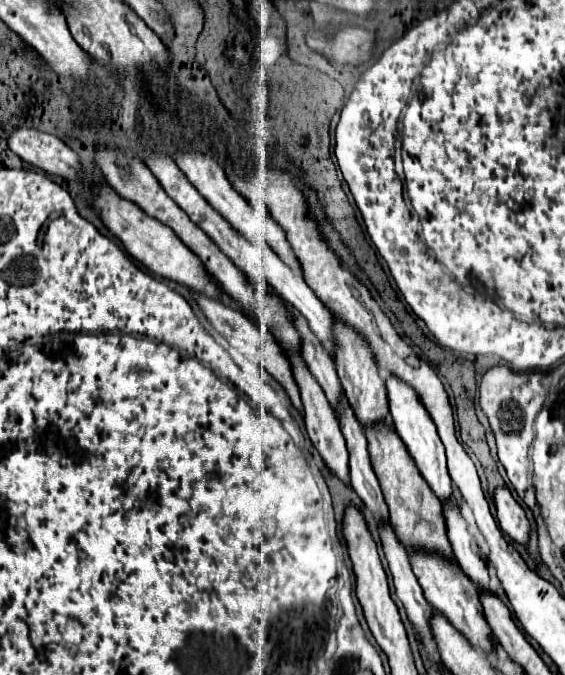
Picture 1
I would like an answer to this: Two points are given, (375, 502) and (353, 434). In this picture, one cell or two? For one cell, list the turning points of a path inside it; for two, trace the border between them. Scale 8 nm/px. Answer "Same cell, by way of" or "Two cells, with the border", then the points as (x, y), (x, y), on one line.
Same cell, by way of (361, 488)

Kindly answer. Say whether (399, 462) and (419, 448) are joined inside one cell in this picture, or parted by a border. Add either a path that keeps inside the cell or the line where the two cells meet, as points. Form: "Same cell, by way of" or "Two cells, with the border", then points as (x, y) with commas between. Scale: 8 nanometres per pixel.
Two cells, with the border (400, 438), (401, 441), (405, 444), (405, 449), (408, 449), (409, 457), (413, 458), (413, 463), (417, 466), (417, 469), (420, 470), (420, 472)

